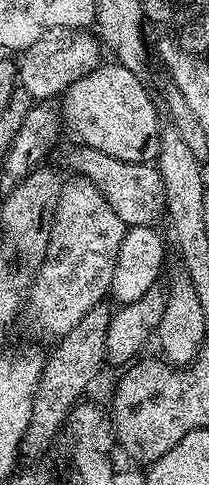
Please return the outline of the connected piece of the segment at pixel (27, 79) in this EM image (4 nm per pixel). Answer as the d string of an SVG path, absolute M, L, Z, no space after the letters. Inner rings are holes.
M53 29L48 31L32 47L21 50L17 58L18 66L18 85L28 95L34 97L35 102L46 103L50 97L61 98L67 87L76 83L84 75L88 75L92 70L103 64L103 46L99 38L93 32L80 29Z

